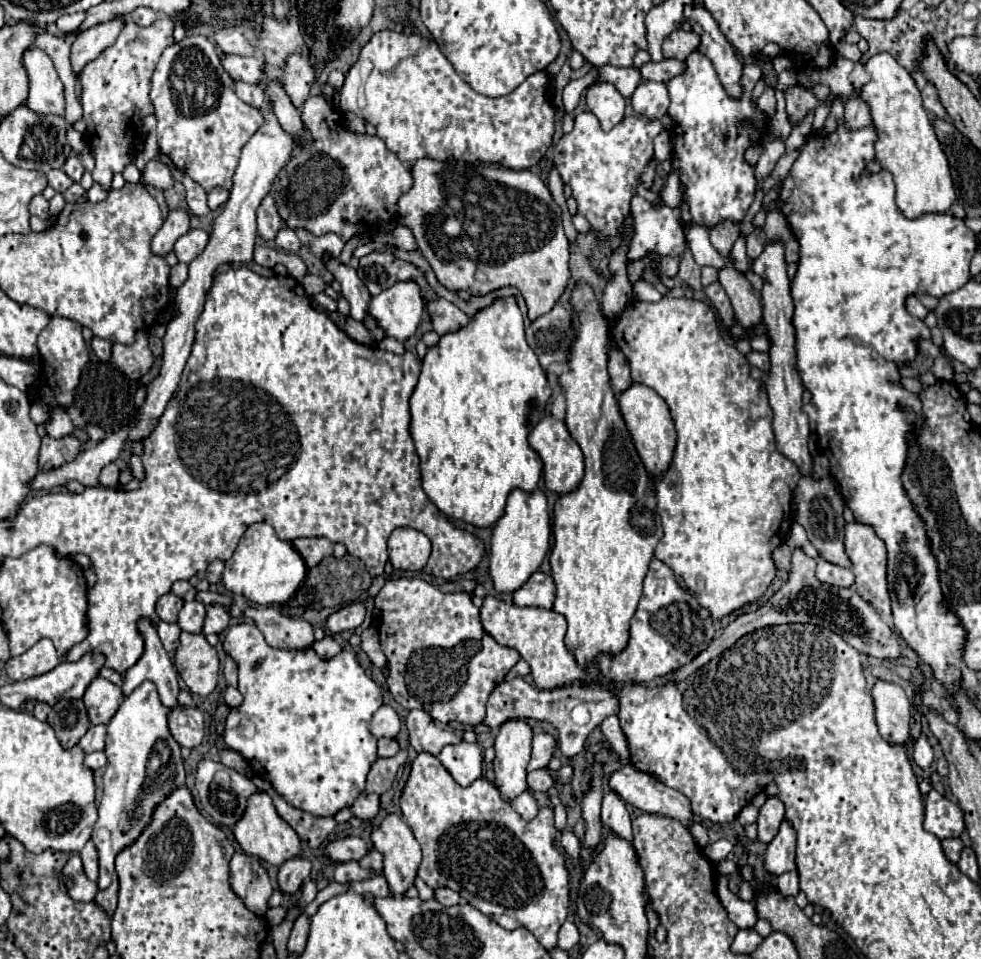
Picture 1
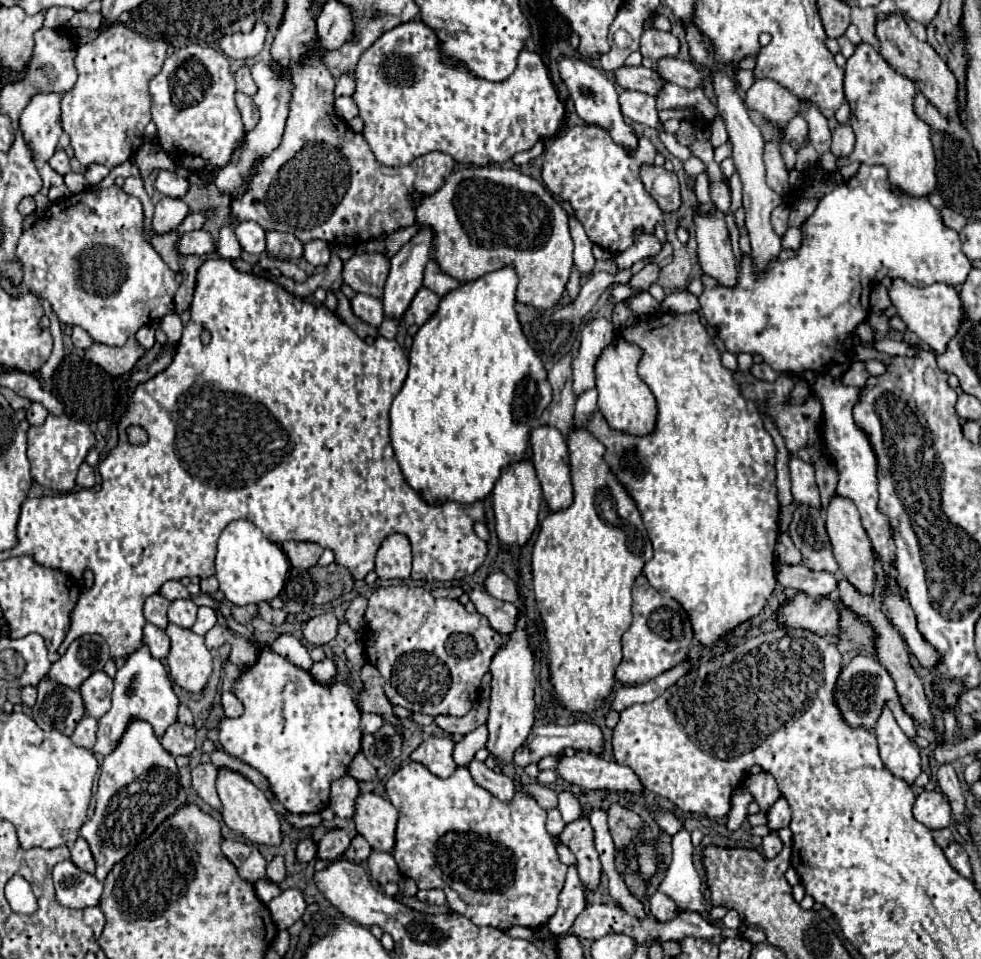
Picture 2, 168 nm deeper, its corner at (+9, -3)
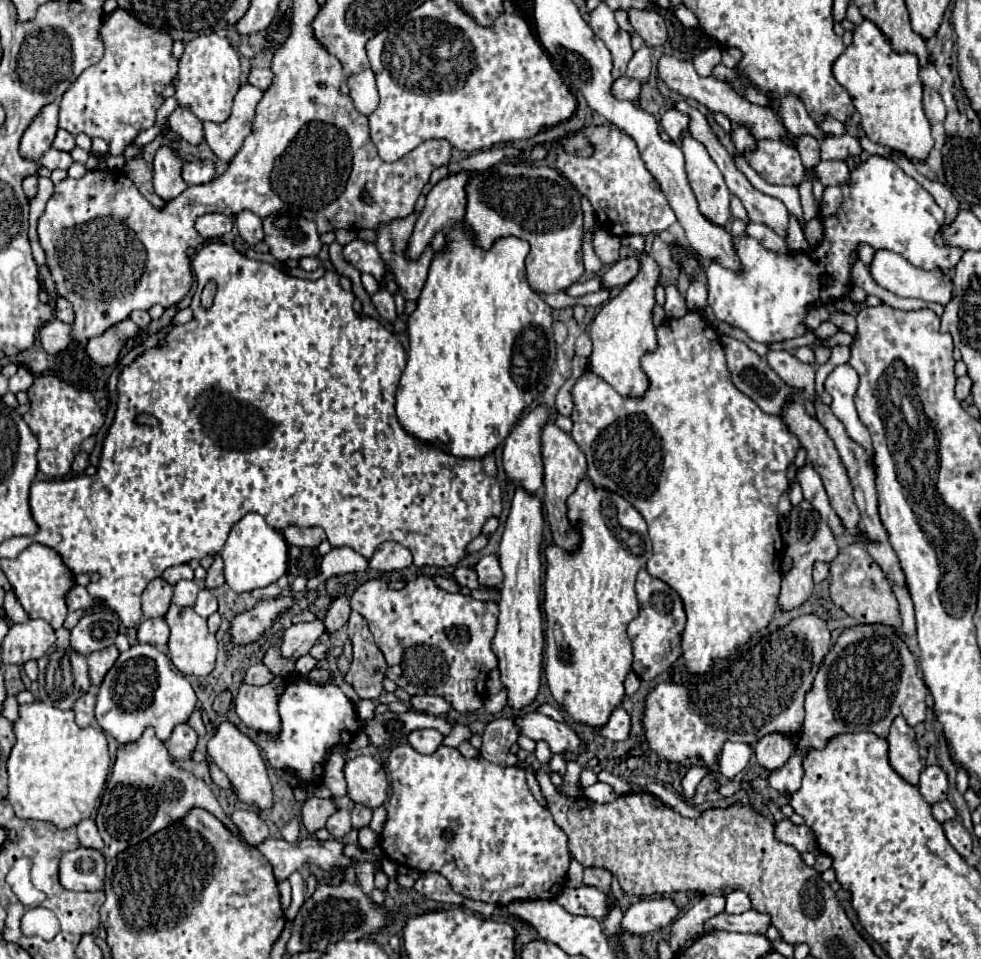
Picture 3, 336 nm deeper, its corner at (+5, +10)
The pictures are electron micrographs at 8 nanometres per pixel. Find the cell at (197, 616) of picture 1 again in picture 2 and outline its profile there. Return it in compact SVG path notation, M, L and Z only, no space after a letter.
M173 600L169 606L169 622L191 628L197 618L197 604L193 600Z

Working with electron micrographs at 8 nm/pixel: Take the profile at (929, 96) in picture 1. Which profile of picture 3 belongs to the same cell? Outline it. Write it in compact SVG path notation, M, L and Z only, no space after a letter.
M925 87L925 91L923 91L923 107L925 107L925 113L927 113L931 123L939 123L939 121L945 119L945 105L943 105L941 95L935 89Z

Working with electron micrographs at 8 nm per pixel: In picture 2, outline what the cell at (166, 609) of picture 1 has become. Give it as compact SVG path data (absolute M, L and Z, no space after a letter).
M153 594L145 600L145 608L143 608L143 614L147 618L147 622L155 624L157 628L167 628L169 620L167 620L167 610L169 610L169 600L165 600L161 594Z

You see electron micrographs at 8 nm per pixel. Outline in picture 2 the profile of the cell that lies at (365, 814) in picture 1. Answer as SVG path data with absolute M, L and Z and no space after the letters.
M345 774L345 776L341 776L341 780L333 780L329 808L339 818L353 818L357 796L359 796L357 780L351 774Z

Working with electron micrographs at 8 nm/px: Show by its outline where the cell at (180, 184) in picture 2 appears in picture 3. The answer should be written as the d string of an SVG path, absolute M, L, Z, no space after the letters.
M191 161L191 163L183 165L181 177L187 185L209 183L215 177L215 167L211 161Z

